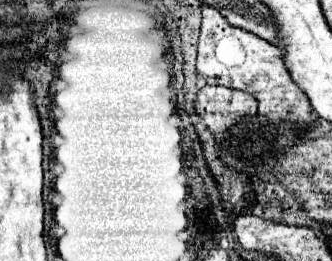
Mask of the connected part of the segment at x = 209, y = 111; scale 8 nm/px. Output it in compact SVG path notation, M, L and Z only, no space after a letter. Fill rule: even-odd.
M205 86L195 96L195 114L213 134L217 146L223 146L225 134L245 116L257 114L253 95L223 86Z

